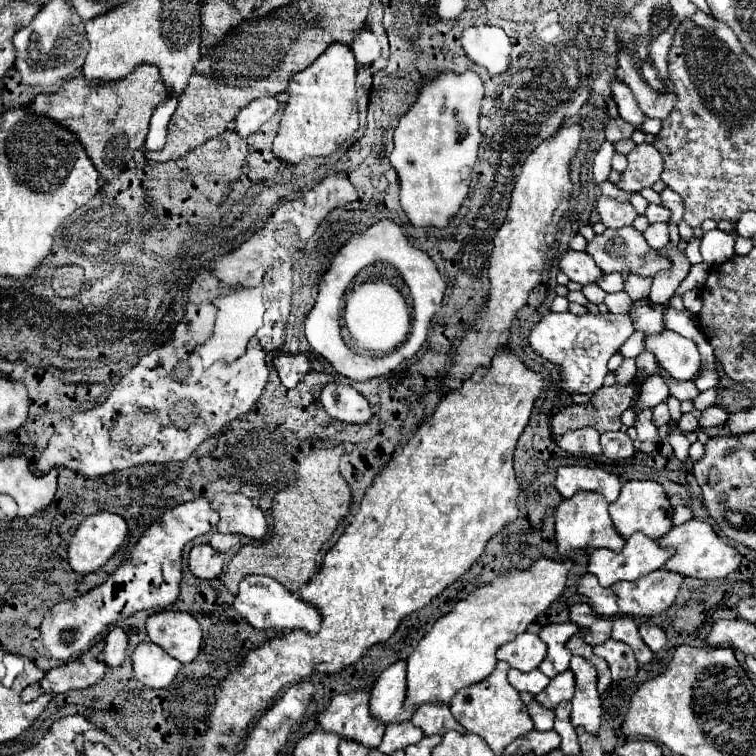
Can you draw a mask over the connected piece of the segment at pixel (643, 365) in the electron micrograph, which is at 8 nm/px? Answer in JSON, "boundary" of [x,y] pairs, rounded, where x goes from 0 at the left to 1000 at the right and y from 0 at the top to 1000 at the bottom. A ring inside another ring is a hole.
{"boundary":[[[856,460],[843,471],[843,495],[845,497],[869,495],[869,476],[864,474],[864,466],[858,466]]]}

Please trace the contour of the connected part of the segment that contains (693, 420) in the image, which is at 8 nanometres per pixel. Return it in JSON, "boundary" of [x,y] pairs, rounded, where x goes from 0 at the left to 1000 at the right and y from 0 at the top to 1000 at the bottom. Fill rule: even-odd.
{"boundary":[[[911,545],[911,548],[903,548],[896,566],[901,571],[917,571],[925,566],[925,556],[922,556],[922,545]]]}

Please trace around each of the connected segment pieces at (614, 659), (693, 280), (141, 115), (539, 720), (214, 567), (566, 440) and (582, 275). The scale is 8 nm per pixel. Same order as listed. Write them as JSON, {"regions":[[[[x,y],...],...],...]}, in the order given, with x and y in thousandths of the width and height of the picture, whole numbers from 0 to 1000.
{"regions":[[[[803,847],[800,852],[784,854],[784,862],[795,870],[803,873],[806,886],[811,899],[824,899],[824,897],[835,897],[843,892],[843,873],[837,860],[829,852],[821,852],[816,847]]],[[[931,347],[915,351],[910,364],[898,377],[892,390],[902,392],[911,384],[927,382],[938,365],[938,354],[939,352]]],[[[187,87],[155,111],[112,111],[110,103],[89,106],[70,124],[52,124],[44,132],[44,146],[99,177],[134,238],[144,241],[168,222],[176,201],[189,196],[200,151],[221,127],[208,90]]],[[[689,915],[689,921],[697,921],[702,923],[702,929],[697,931],[697,939],[700,939],[700,947],[708,958],[708,966],[729,966],[731,963],[731,939],[724,939],[718,937],[716,931],[710,931],[710,926],[705,923],[705,918],[697,918],[697,915]]],[[[276,720],[255,722],[250,730],[250,754],[266,767],[282,767],[295,754],[295,733],[284,730]]],[[[766,566],[758,571],[750,571],[745,579],[734,579],[739,593],[745,593],[747,598],[758,598],[758,601],[779,601],[779,603],[790,603],[795,601],[795,587],[792,587],[792,571],[787,566]]],[[[753,331],[739,344],[739,352],[742,352],[742,360],[747,360],[758,373],[766,373],[771,378],[787,376],[798,365],[798,357],[784,347],[784,339],[779,339],[776,333]]]]}

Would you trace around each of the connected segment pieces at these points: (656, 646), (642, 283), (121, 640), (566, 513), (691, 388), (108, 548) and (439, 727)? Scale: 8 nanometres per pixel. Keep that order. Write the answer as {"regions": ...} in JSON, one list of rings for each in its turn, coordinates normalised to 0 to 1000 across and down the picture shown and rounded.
{"regions":[[[[848,825],[845,828],[845,836],[848,836],[848,844],[851,849],[864,860],[864,862],[872,862],[877,857],[882,857],[882,841],[880,836],[866,828],[866,825]]],[[[829,365],[827,370],[827,386],[835,392],[835,397],[853,397],[858,394],[861,384],[861,370],[858,368],[845,368],[845,365]]],[[[149,831],[139,844],[136,876],[144,884],[155,884],[165,876],[165,868],[168,868],[168,839],[160,831]]],[[[763,651],[761,656],[745,661],[739,672],[734,675],[734,714],[737,714],[737,730],[747,733],[755,728],[787,728],[787,725],[806,725],[806,728],[821,728],[827,722],[827,714],[816,709],[816,701],[811,698],[808,683],[803,677],[803,661],[795,653],[787,651]]],[[[872,484],[872,495],[874,495],[874,500],[880,503],[880,508],[885,511],[888,524],[898,526],[901,532],[903,532],[903,529],[917,529],[917,526],[925,521],[925,516],[922,516],[922,511],[919,511],[917,503],[893,503],[893,500],[890,500],[880,487],[874,487],[874,484]]],[[[128,677],[107,690],[91,717],[91,746],[104,759],[120,759],[139,749],[168,712],[165,685],[147,677]]],[[[560,931],[544,950],[549,960],[554,960],[562,971],[589,971],[591,966],[615,968],[610,958],[594,942],[594,931]]]]}

